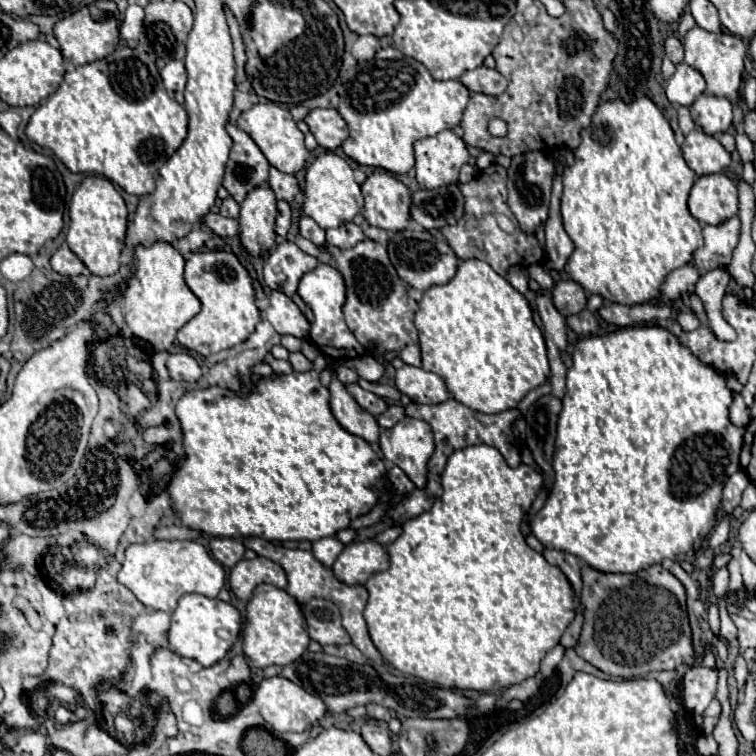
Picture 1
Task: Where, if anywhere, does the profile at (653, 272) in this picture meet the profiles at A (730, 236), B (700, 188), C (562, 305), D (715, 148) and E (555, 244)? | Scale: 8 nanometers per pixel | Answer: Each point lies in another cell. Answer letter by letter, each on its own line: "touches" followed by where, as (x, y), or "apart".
A: touches (701, 245)
B: touches (687, 204)
C: touches (579, 285)
D: touches (686, 162)
E: touches (563, 225)

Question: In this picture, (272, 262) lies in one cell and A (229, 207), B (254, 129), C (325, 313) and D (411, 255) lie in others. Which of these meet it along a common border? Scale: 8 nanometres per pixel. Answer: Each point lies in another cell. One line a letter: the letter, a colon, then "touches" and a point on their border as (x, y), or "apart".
A: apart
B: apart
C: touches (303, 275)
D: apart

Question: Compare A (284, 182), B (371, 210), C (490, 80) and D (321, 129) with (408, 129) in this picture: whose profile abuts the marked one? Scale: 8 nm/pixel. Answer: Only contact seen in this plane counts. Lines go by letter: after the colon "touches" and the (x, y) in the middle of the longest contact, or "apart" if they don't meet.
A: apart
B: touches (390, 173)
C: touches (465, 85)
D: touches (346, 138)

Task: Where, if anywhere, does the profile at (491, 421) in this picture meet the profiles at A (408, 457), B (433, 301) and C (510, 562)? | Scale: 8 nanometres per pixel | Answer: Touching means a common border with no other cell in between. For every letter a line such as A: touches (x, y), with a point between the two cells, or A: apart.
A: touches (433, 437)
B: touches (478, 410)
C: touches (479, 444)

